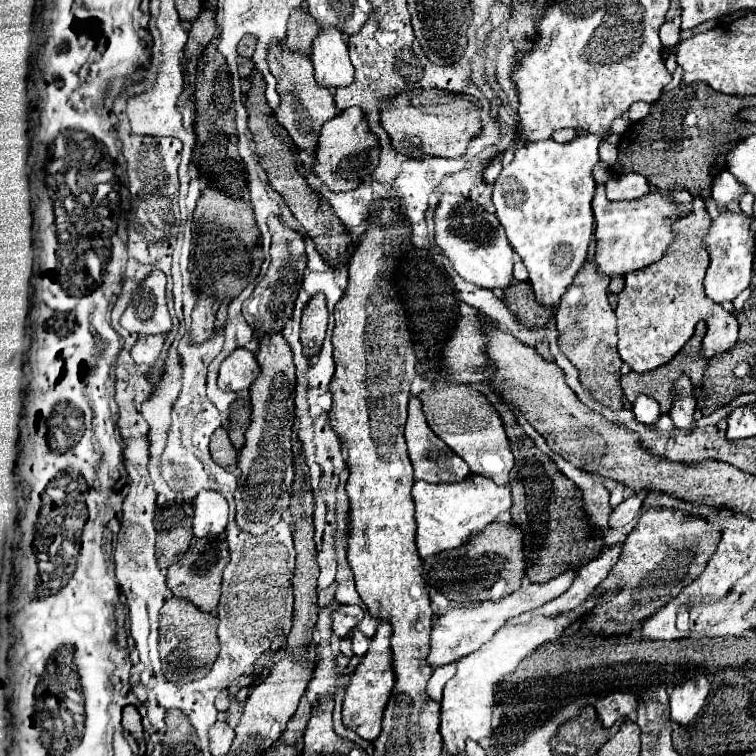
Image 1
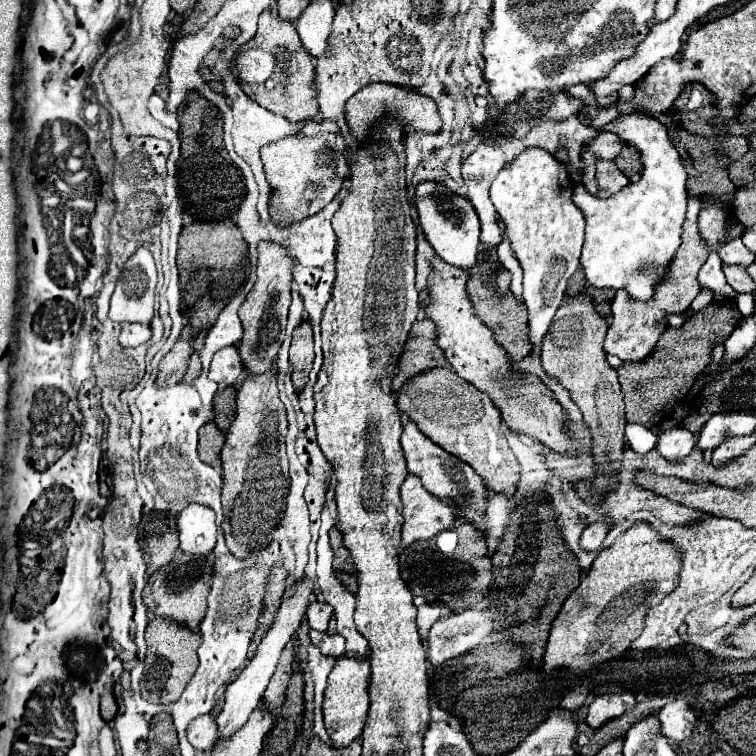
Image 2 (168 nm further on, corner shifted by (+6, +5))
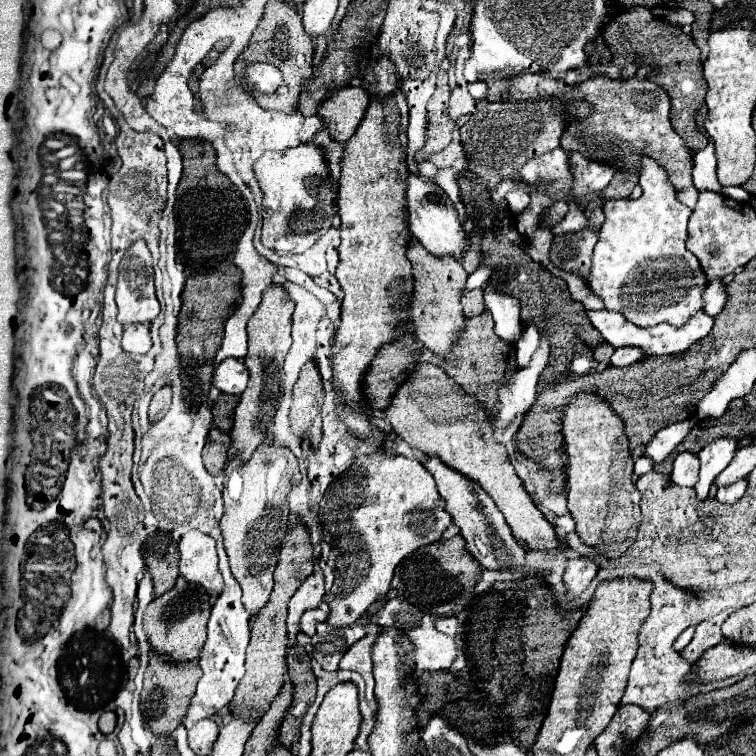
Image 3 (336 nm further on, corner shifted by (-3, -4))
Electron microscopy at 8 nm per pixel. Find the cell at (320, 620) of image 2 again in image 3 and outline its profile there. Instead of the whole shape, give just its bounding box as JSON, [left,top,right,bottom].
[299,608,327,636]

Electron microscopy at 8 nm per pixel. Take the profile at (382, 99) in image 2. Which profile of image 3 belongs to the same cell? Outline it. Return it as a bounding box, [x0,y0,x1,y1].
[317,86,369,142]

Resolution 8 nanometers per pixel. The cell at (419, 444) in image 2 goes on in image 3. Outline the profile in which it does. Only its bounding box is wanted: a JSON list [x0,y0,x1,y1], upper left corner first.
[425,460,525,570]

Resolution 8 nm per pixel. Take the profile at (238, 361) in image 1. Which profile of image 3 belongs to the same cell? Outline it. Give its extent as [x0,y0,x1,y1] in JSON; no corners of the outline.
[213,358,249,394]

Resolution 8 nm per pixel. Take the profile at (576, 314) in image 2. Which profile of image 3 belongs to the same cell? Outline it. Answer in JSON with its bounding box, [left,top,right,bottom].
[563,394,641,558]

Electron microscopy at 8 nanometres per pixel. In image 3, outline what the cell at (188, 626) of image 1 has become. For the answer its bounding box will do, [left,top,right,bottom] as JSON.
[141,654,201,736]

